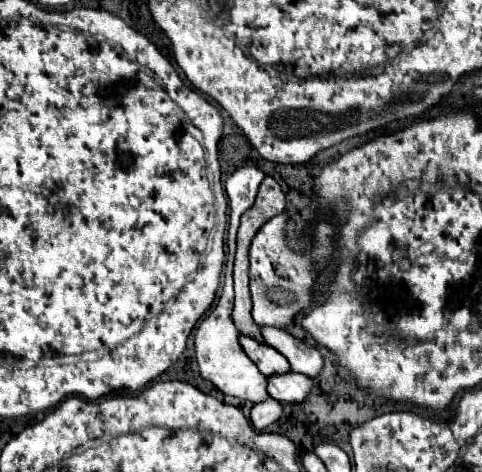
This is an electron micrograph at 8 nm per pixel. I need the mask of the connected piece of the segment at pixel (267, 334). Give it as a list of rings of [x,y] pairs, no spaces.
[[[260,326],[260,332],[266,344],[274,346],[290,362],[290,368],[294,372],[302,372],[310,378],[318,376],[318,372],[322,370],[322,354],[312,344],[294,338],[284,328]]]

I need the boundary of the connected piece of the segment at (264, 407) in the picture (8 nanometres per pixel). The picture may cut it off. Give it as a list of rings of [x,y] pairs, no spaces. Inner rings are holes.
[[[266,398],[258,404],[254,404],[252,412],[250,412],[250,420],[256,430],[264,430],[266,426],[274,424],[280,416],[282,416],[282,406],[274,398]]]

